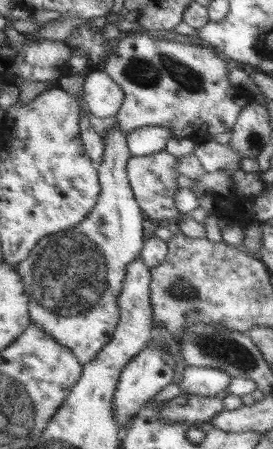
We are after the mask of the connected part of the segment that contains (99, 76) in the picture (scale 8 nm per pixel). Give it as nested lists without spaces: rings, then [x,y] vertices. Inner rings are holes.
[[[92,71],[85,77],[83,99],[90,114],[99,118],[116,116],[125,102],[125,91],[105,71]]]

